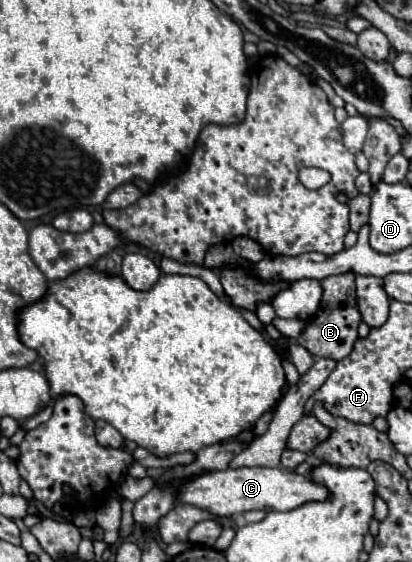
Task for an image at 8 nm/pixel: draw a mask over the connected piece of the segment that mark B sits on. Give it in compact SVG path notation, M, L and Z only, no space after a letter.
M352 271L330 275L322 281L324 287L324 299L320 303L320 309L314 313L312 319L308 319L308 327L298 337L298 343L306 347L316 357L332 357L336 361L350 355L354 347L354 339L358 339L358 325L362 321L362 315L356 305L356 275Z

